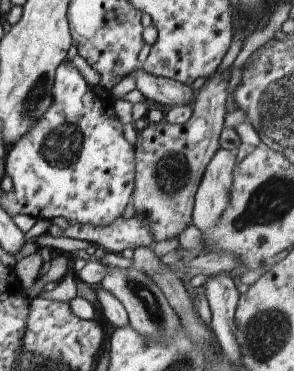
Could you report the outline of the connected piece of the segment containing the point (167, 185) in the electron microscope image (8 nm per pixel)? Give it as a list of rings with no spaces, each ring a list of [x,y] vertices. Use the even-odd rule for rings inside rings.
[[[228,70],[223,71],[221,73],[214,73],[211,77],[208,77],[201,86],[199,93],[196,94],[196,100],[194,100],[193,113],[188,122],[185,122],[183,125],[171,125],[165,119],[161,120],[157,123],[149,123],[148,126],[143,130],[139,131],[137,135],[137,141],[133,146],[135,148],[135,190],[134,193],[134,206],[136,215],[142,215],[151,226],[153,237],[155,243],[160,242],[161,240],[166,240],[167,238],[178,238],[179,234],[185,228],[185,226],[191,222],[191,214],[194,206],[194,199],[202,180],[202,175],[208,166],[212,157],[216,154],[216,151],[221,148],[220,146],[220,137],[224,128],[224,118],[227,115],[227,98],[229,95],[229,80],[227,79],[227,75],[229,74]]]

